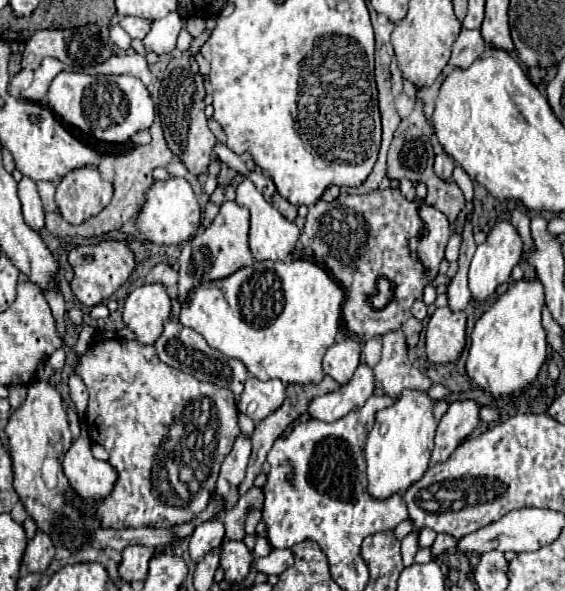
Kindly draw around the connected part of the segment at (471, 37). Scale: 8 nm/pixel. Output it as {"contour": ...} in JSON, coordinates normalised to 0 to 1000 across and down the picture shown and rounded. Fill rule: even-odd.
{"contour":[[[819,47],[816,58],[812,58],[812,64],[802,74],[802,91],[798,91],[795,112],[827,115],[862,81],[865,81],[865,74],[855,68],[855,61],[851,61],[848,51],[823,51]]]}

